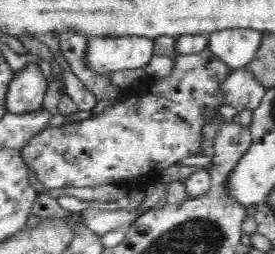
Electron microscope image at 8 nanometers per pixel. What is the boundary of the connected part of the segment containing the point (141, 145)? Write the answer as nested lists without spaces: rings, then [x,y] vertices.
[[[208,47],[202,49],[201,52],[191,54],[177,54],[175,57],[174,71],[170,77],[164,79],[156,79],[150,76],[144,75],[142,81],[130,86],[126,92],[113,101],[112,105],[109,105],[95,118],[87,118],[73,124],[66,124],[65,126],[59,126],[57,128],[46,127],[38,134],[31,137],[28,144],[21,150],[21,156],[25,160],[26,165],[33,169],[37,175],[39,181],[48,189],[56,187],[96,187],[97,185],[119,185],[122,181],[126,182],[127,179],[135,180],[140,183],[142,177],[150,175],[150,173],[161,173],[163,169],[168,169],[171,165],[177,164],[181,159],[186,159],[195,155],[200,151],[201,147],[201,128],[205,125],[204,120],[200,119],[200,111],[202,107],[208,107],[209,104],[213,107],[221,106],[220,96],[218,96],[218,85],[220,81],[230,73],[231,69],[224,65],[214,54],[209,50]]]

